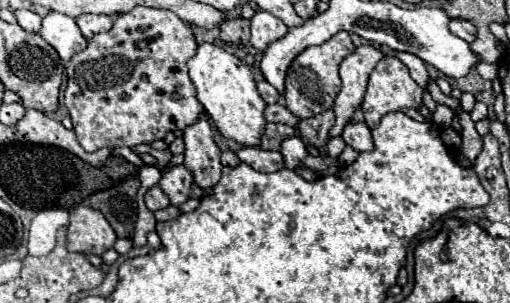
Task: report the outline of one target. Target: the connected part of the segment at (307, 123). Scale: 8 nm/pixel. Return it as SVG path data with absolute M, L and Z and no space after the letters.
M327 109L315 117L309 117L309 119L303 119L299 123L299 131L301 131L301 139L305 143L311 143L315 147L323 147L327 141L329 141L329 131L331 127L335 125L335 113L333 109Z

